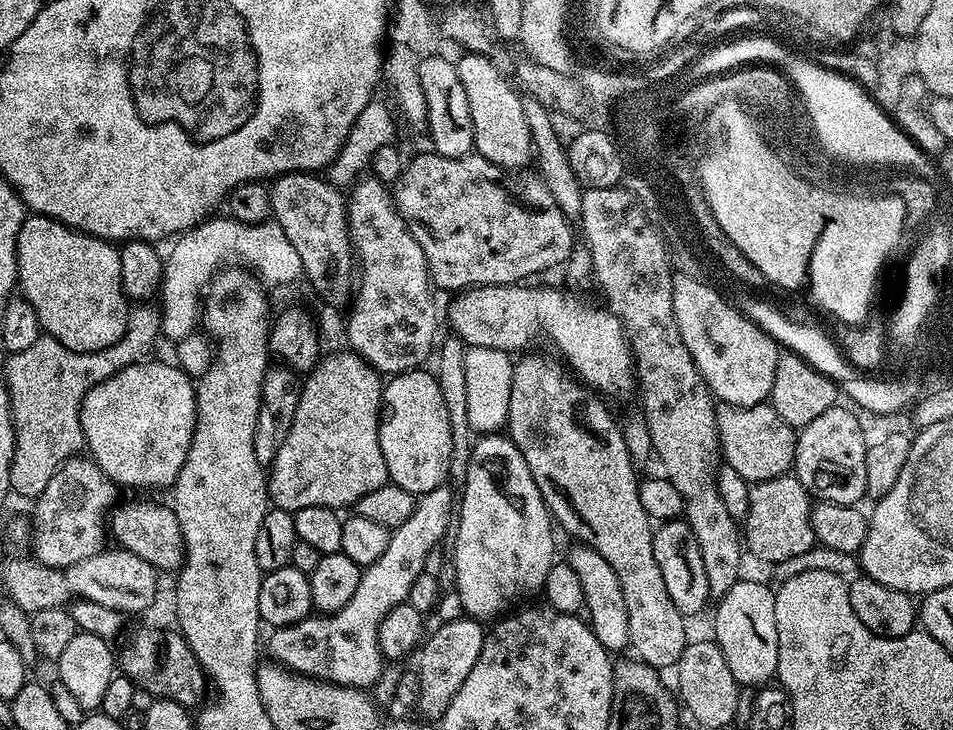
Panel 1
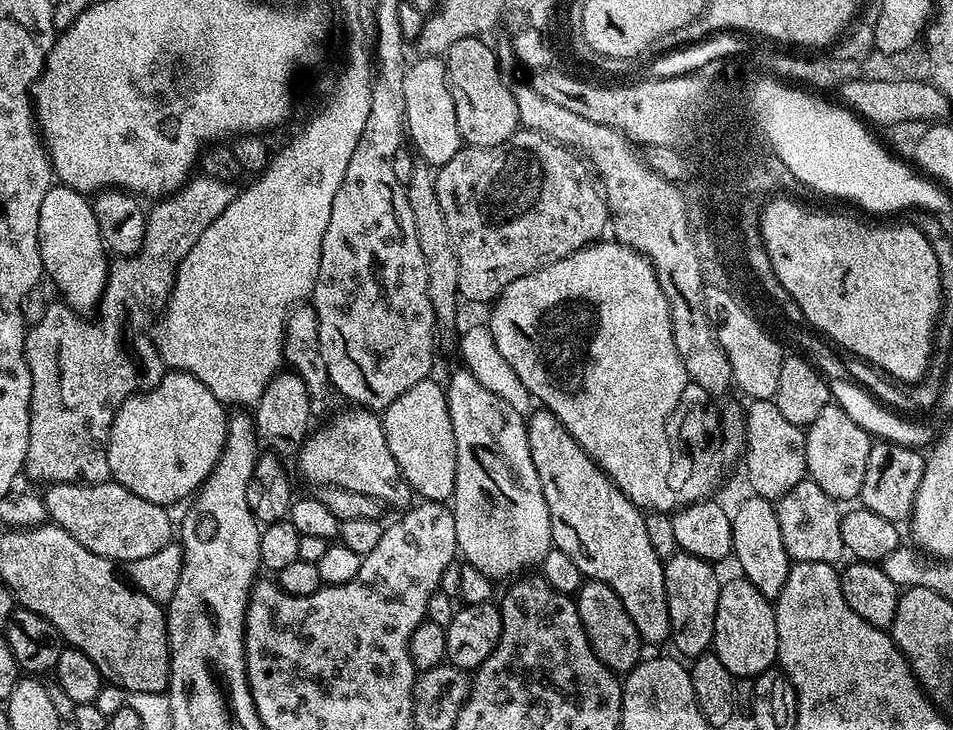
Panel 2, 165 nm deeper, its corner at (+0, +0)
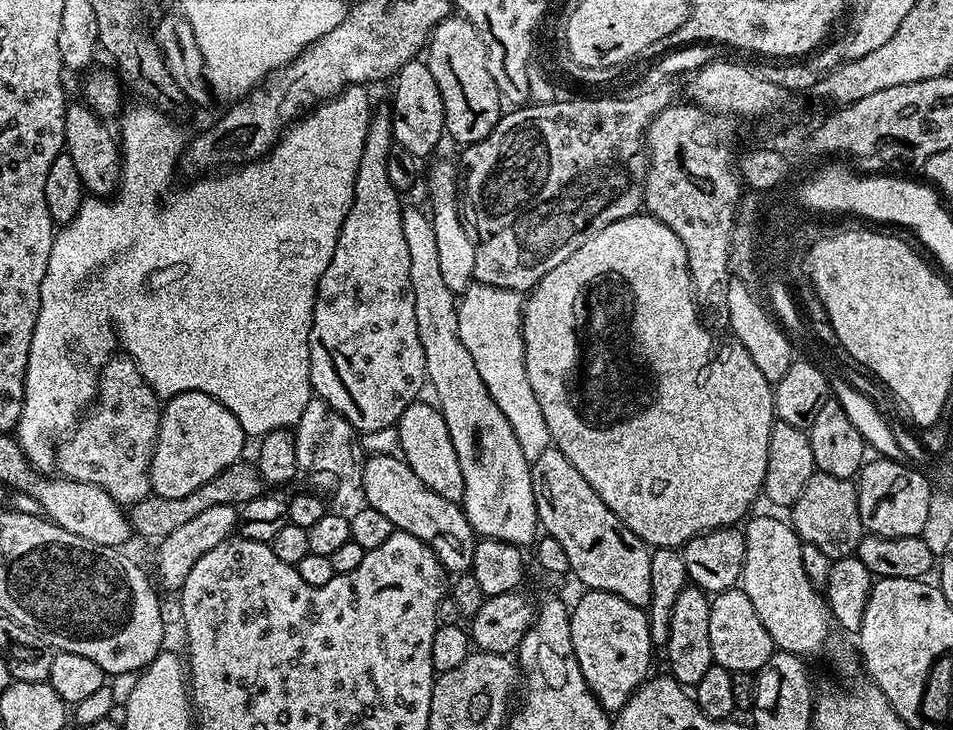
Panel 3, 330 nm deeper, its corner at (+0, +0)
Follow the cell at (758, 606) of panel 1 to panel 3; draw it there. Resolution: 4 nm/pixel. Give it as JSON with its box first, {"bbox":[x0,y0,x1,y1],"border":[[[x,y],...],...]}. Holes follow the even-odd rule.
{"bbox":[710,586,774,674],"border":[[[737,586],[725,592],[715,593],[711,601],[710,650],[713,661],[730,673],[751,672],[754,674],[772,657],[774,645],[770,634],[766,634],[766,626],[762,626],[750,598],[746,598],[744,591]]]}

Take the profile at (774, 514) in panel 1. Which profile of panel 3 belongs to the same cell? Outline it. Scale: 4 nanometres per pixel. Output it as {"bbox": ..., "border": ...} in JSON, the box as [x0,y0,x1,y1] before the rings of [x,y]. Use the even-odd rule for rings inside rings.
{"bbox":[790,470,866,561],"border":[[[819,470],[812,475],[810,482],[806,482],[806,490],[802,490],[798,502],[792,504],[790,523],[803,543],[818,546],[818,550],[831,561],[853,555],[858,542],[866,534],[858,514],[856,484]]]}

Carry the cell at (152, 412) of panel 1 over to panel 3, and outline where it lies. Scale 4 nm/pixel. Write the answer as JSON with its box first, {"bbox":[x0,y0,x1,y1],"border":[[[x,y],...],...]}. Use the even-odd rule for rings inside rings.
{"bbox":[148,392,246,498],"border":[[[180,392],[177,396],[169,396],[163,401],[160,413],[160,429],[156,435],[156,448],[152,451],[152,465],[148,471],[148,477],[152,483],[152,492],[162,498],[183,498],[186,494],[194,494],[198,486],[210,482],[226,466],[237,463],[244,452],[246,437],[238,418],[222,406],[210,394],[201,392]]]}

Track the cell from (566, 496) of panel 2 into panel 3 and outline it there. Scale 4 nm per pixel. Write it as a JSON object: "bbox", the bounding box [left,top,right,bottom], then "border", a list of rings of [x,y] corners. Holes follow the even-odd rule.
{"bbox":[531,446,652,609],"border":[[[555,446],[542,450],[542,454],[538,454],[538,458],[531,461],[531,466],[536,519],[539,527],[547,535],[558,538],[558,543],[566,549],[566,558],[570,558],[571,575],[576,575],[585,584],[583,586],[585,589],[618,594],[618,598],[626,598],[626,602],[647,609],[651,601],[652,556],[648,545],[642,542],[642,538],[638,538],[638,534],[634,534],[634,530],[624,526],[614,514],[614,510],[610,510],[606,502],[598,498],[598,494],[594,494],[594,486],[590,486],[590,482],[586,482],[586,478],[582,478],[582,474],[578,474],[574,466],[570,466],[570,458],[566,458],[562,450],[558,450]]]}

